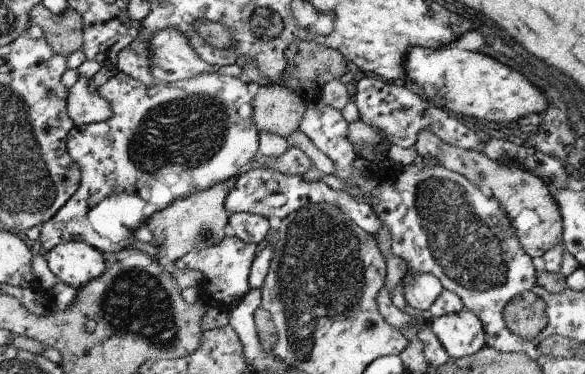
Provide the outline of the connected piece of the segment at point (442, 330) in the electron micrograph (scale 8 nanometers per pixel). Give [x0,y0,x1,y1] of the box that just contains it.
[431,308,486,358]

